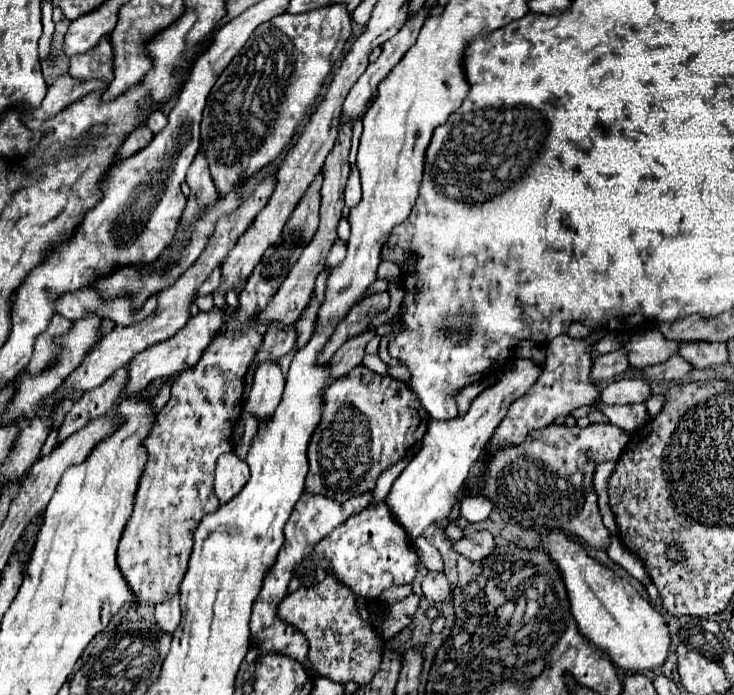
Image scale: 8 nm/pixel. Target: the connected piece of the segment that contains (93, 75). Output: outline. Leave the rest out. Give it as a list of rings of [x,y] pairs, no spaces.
[[[103,39],[97,47],[91,49],[91,53],[75,55],[69,65],[69,73],[77,79],[111,79],[111,67],[113,67],[113,51],[111,41]]]

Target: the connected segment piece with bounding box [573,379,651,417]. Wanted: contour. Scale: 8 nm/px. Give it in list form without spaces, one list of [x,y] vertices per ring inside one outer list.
[[[621,379],[621,381],[615,381],[615,383],[607,385],[605,389],[601,389],[601,395],[595,401],[595,405],[575,409],[573,417],[589,415],[593,411],[599,411],[599,407],[607,407],[607,405],[643,403],[649,397],[651,397],[651,389],[649,389],[649,385],[643,379]]]

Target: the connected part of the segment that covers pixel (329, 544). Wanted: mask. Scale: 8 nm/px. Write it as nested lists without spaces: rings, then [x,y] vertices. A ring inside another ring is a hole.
[[[371,503],[363,511],[337,525],[337,529],[333,529],[313,547],[311,559],[315,565],[321,565],[325,561],[327,575],[365,599],[377,599],[385,589],[393,585],[411,583],[417,575],[419,565],[411,537],[393,519],[389,507],[383,503]]]

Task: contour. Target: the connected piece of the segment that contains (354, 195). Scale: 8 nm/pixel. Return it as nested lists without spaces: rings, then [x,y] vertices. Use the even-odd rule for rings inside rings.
[[[353,165],[353,169],[351,169],[351,175],[349,175],[349,179],[347,179],[347,189],[345,189],[345,205],[347,207],[355,207],[357,203],[361,201],[361,185],[359,185],[359,171],[355,169],[355,165]]]

